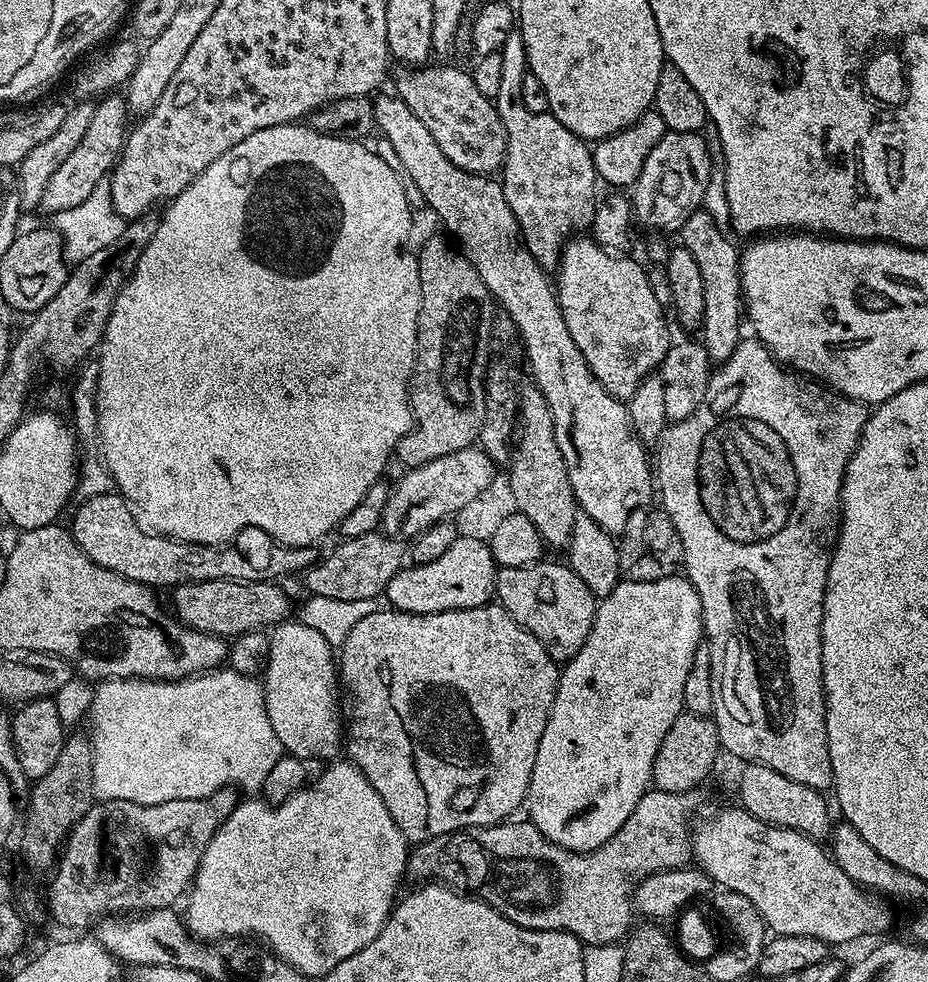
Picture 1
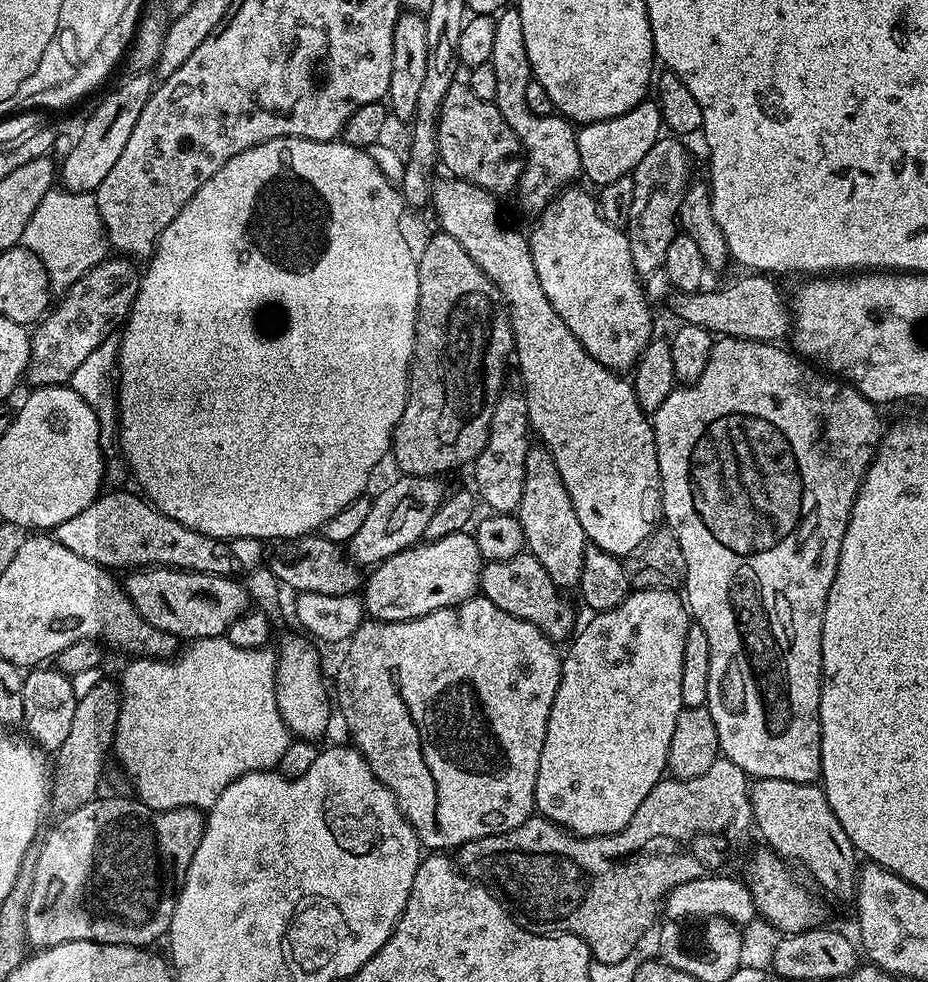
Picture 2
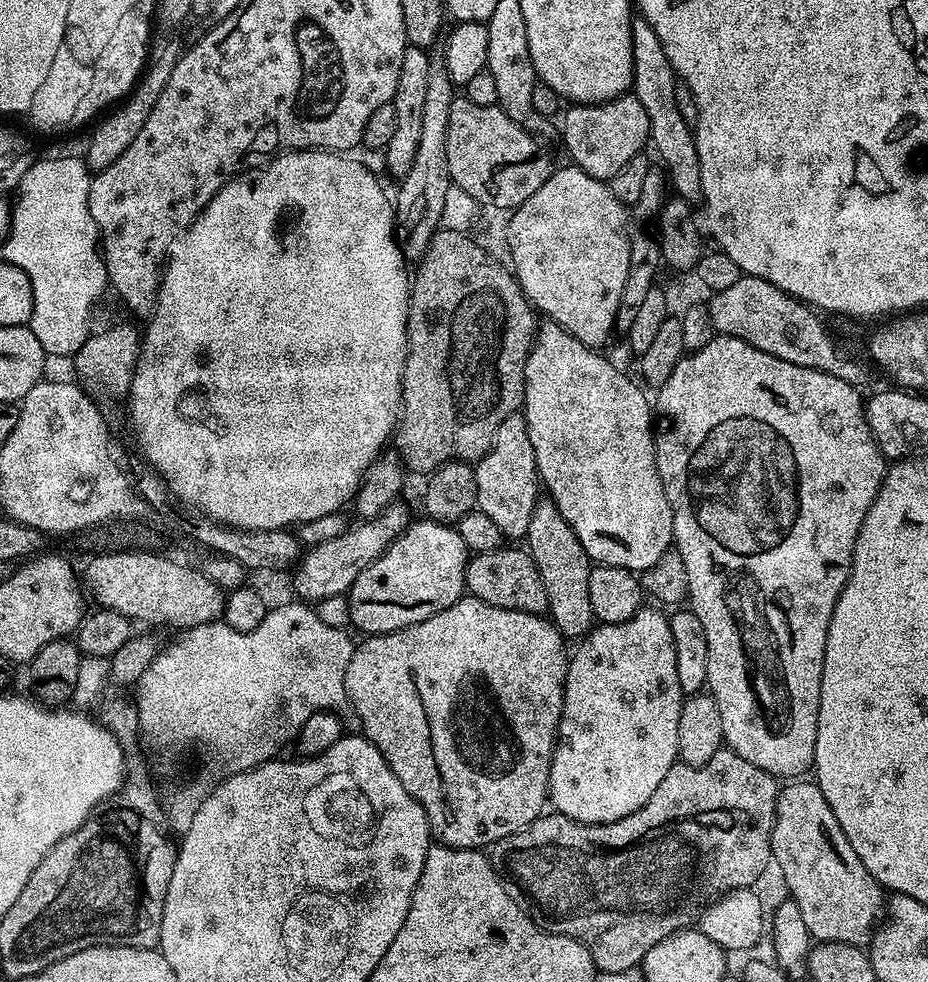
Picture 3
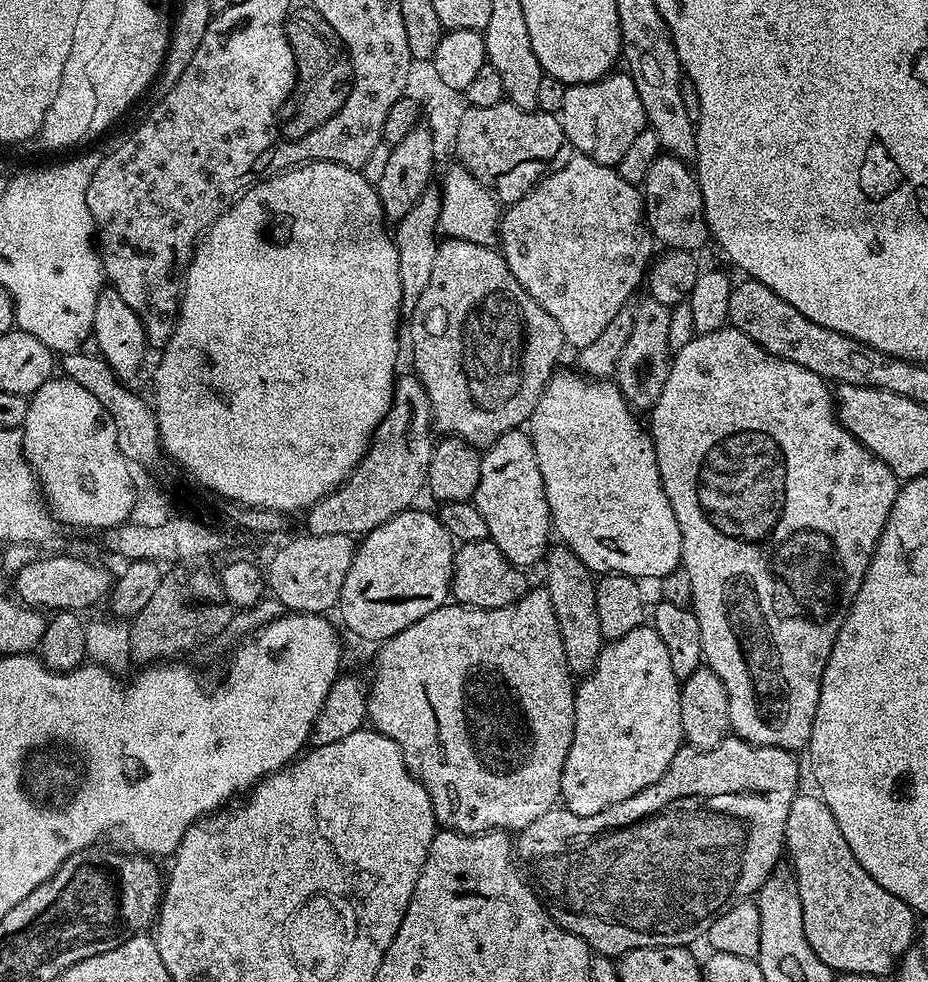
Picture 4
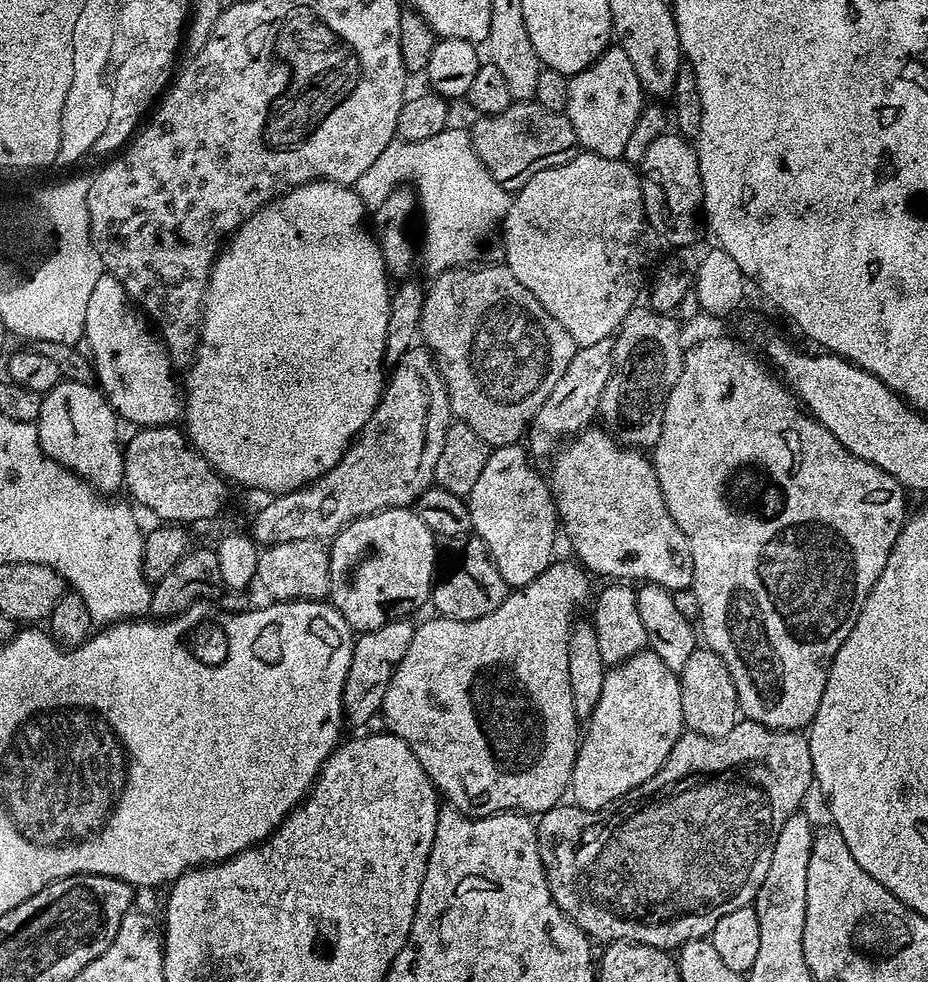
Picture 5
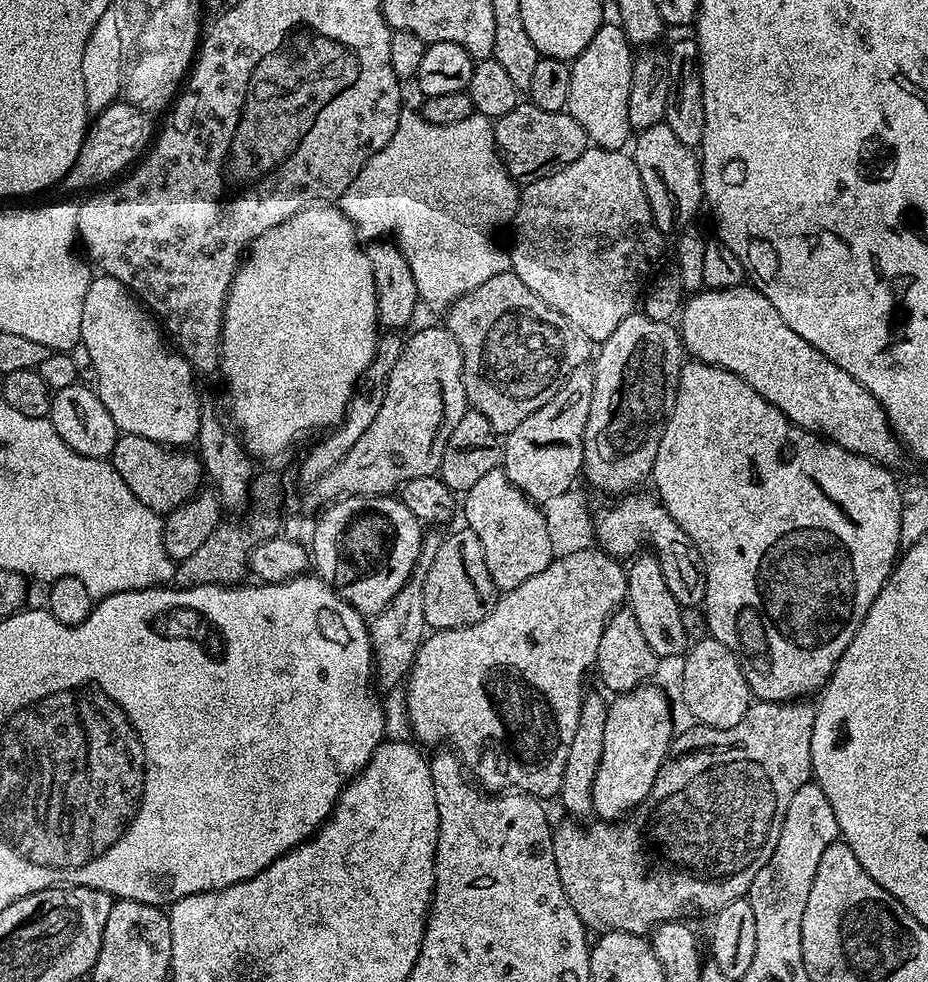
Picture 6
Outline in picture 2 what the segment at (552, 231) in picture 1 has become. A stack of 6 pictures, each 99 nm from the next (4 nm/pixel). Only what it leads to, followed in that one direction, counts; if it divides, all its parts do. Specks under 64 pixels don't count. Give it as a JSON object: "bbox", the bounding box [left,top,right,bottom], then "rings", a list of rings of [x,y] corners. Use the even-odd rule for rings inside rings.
{"bbox":[491,6,581,214],"rings":[[[509,6],[495,17],[494,26],[494,54],[491,63],[494,66],[494,74],[498,77],[498,94],[494,101],[496,108],[506,118],[506,126],[514,130],[514,134],[520,140],[520,146],[524,149],[524,170],[520,174],[518,193],[520,192],[520,204],[531,214],[539,213],[545,208],[558,193],[573,183],[575,176],[581,175],[580,159],[578,158],[578,142],[576,141],[577,129],[569,121],[559,114],[539,116],[526,106],[526,86],[533,80],[530,58],[526,58],[526,38],[522,35],[522,14],[519,7]]]}

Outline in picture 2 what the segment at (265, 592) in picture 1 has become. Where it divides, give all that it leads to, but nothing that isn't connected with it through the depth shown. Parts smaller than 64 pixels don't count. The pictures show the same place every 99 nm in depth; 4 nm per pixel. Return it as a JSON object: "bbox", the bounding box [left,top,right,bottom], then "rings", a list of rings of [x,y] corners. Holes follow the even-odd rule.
{"bbox":[122,567,250,642],"rings":[[[157,567],[132,570],[125,576],[128,577],[122,580],[124,593],[144,621],[184,642],[225,635],[228,627],[250,608],[243,583],[230,576]]]}

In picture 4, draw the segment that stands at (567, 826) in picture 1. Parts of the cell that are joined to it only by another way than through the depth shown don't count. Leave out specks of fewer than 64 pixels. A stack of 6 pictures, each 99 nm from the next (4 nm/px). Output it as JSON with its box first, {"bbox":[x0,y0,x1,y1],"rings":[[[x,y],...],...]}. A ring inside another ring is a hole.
{"bbox":[560,626,684,816],"rings":[[[650,626],[635,628],[630,630],[630,634],[624,634],[622,638],[605,643],[603,650],[598,654],[598,662],[594,666],[594,670],[575,685],[574,738],[570,746],[570,754],[566,758],[566,766],[562,770],[562,786],[560,787],[560,800],[563,807],[569,808],[571,812],[579,816],[598,814],[634,794],[638,794],[646,786],[650,786],[654,782],[658,782],[658,778],[662,778],[662,774],[670,766],[670,758],[674,758],[674,754],[678,754],[684,740],[682,710],[680,709],[680,685],[681,681],[676,679],[674,669],[670,666],[670,654],[666,650],[666,645],[663,644],[662,638],[658,638],[658,634]]]}

